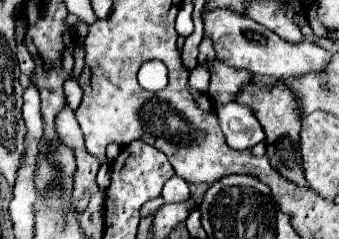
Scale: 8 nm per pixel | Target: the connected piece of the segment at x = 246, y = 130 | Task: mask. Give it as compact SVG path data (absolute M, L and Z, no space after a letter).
M229 102L229 104L217 106L215 112L219 118L219 126L231 148L247 150L265 140L263 126L247 106L239 102Z

